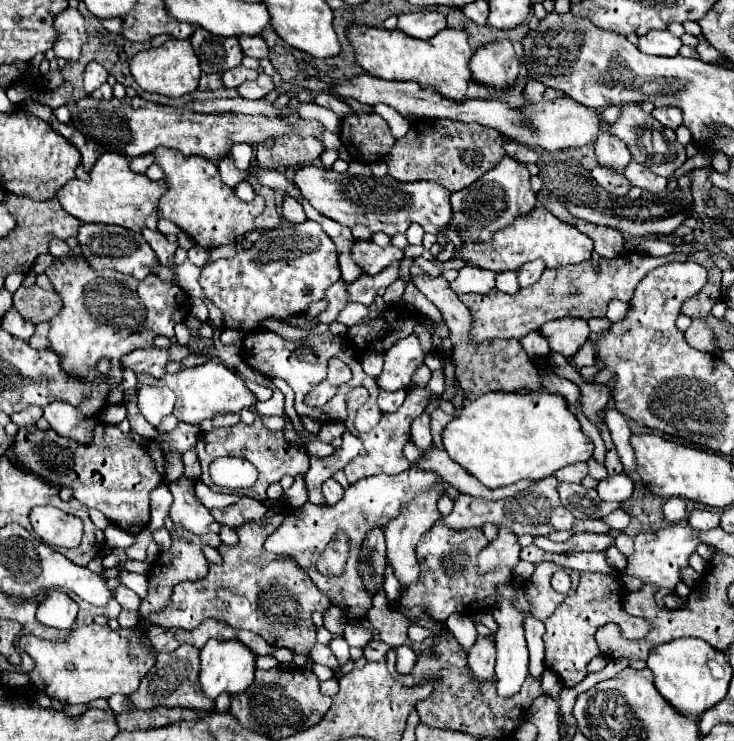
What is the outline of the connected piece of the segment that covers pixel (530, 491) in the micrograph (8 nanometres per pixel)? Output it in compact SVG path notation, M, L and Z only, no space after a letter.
M549 477L543 481L537 481L535 485L529 485L525 493L517 493L513 497L501 499L501 501L485 501L485 499L475 499L471 495L459 495L457 503L453 507L453 513L445 517L445 523L453 529L467 529L467 527L481 527L483 523L493 523L493 525L505 525L513 529L515 535L549 535L551 531L531 531L531 529L573 529L573 531L591 531L591 533L607 533L611 527L601 521L577 521L563 505L557 493L557 477Z

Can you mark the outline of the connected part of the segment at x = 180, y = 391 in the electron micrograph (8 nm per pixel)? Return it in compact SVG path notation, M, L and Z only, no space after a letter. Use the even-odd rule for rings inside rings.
M209 361L199 367L191 369L181 369L173 375L163 375L163 379L153 379L149 375L139 375L137 377L139 387L141 385L155 385L155 387L169 387L177 395L177 407L175 407L175 417L179 421L197 425L203 419L213 419L215 415L225 415L225 413L239 413L243 407L251 409L257 403L257 397L245 387L245 383L223 363Z

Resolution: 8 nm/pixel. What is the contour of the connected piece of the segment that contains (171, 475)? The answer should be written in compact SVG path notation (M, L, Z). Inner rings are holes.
M171 453L165 457L167 463L165 463L165 481L175 481L184 475L184 469L182 465L181 455L179 453Z

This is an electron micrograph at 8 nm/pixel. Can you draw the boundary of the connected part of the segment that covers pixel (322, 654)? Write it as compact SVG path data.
M315 643L313 651L311 651L311 659L313 659L313 663L321 663L321 665L333 669L333 673L335 673L333 677L335 677L335 679L343 677L343 669L341 669L337 657L333 655L333 651L329 649L329 645L319 645L319 643Z

